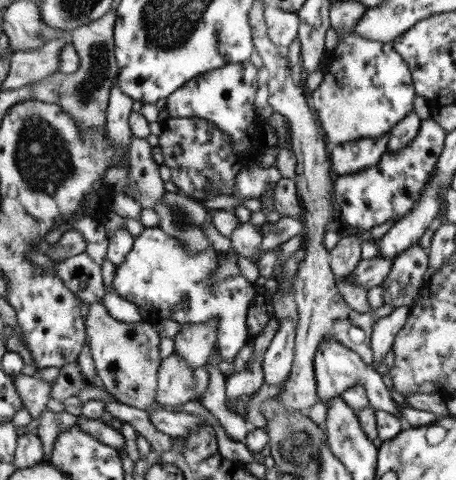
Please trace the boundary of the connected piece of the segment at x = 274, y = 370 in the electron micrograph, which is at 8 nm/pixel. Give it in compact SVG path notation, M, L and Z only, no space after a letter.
M291 320L280 321L280 329L264 354L263 370L266 385L285 384L293 371L295 347L297 346L297 328Z

